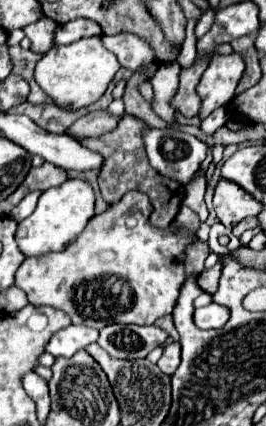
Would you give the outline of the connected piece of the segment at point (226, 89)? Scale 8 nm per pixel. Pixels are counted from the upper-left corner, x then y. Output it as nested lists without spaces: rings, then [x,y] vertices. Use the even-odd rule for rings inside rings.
[[[215,54],[211,64],[201,76],[201,82],[197,86],[197,94],[201,98],[201,110],[199,118],[207,118],[213,110],[225,106],[233,96],[237,82],[245,70],[245,62],[241,54],[229,54],[219,56]]]

